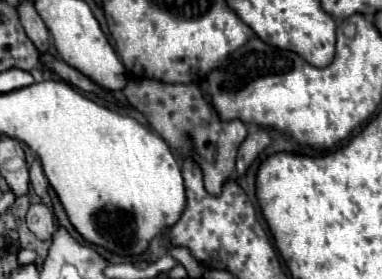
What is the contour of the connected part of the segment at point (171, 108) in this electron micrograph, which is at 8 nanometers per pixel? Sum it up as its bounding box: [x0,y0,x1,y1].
[121,79,247,195]

